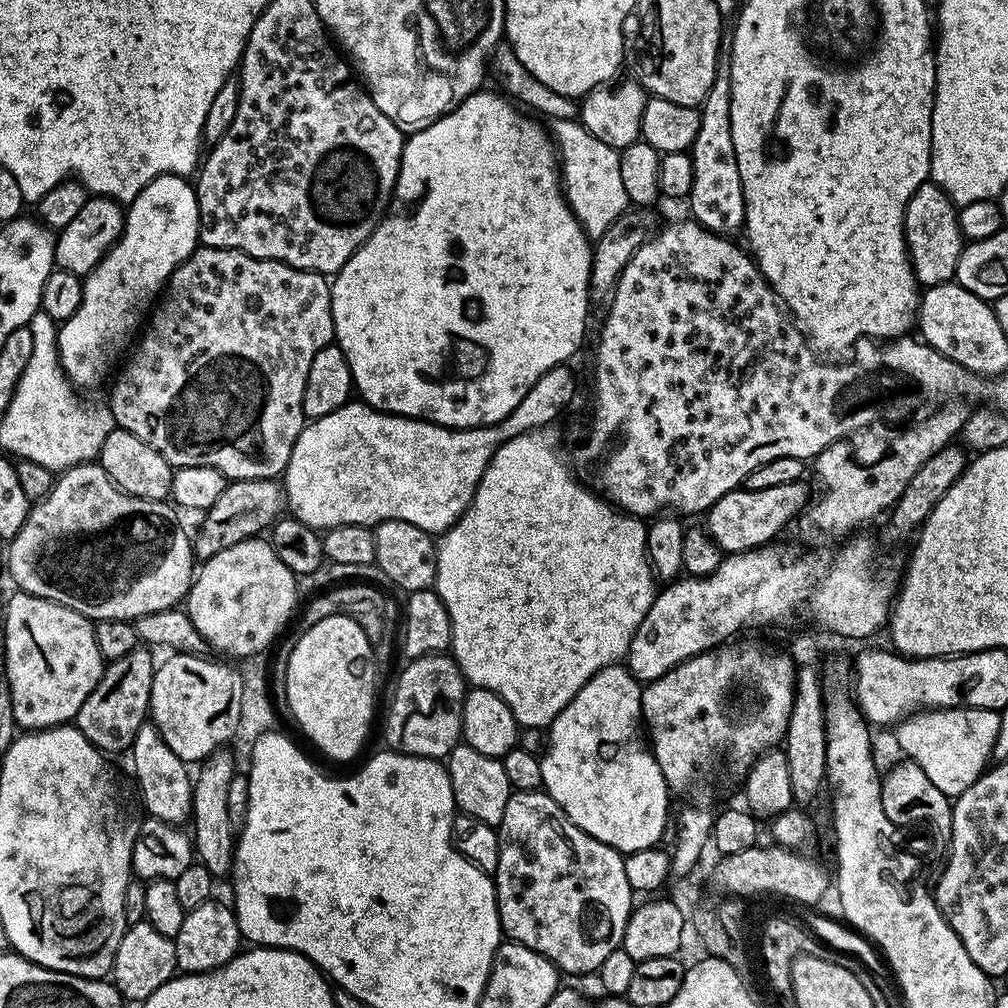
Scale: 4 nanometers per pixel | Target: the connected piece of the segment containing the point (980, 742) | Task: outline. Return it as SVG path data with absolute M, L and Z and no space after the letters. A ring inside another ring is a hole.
M938 708L918 712L906 720L901 720L895 725L894 732L896 732L896 744L904 751L903 755L915 760L918 766L922 766L922 770L926 770L926 778L930 778L930 782L934 782L934 786L938 786L942 794L955 798L984 775L989 767L999 726L1000 712L977 708Z

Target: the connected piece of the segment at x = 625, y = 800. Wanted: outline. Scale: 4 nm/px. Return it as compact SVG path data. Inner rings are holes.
M623 663L598 670L598 674L594 674L578 694L574 694L562 714L548 725L546 747L540 756L543 791L554 798L568 819L586 834L621 854L657 847L668 824L670 789L642 727L641 691L641 681Z

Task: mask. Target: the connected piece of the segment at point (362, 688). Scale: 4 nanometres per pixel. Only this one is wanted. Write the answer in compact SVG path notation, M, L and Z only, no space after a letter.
M345 616L322 618L318 626L310 626L298 638L286 666L287 711L292 712L300 728L332 760L352 760L360 752L368 727L372 724L372 711L376 708L376 667L370 642L362 634L362 626Z

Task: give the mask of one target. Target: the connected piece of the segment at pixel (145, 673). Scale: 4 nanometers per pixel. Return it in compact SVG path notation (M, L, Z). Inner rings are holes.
M137 646L130 654L105 663L104 672L98 678L98 686L90 690L86 702L76 715L74 726L94 747L105 754L127 753L132 747L138 730L149 719L148 703L152 679L156 673L153 653L147 647Z

